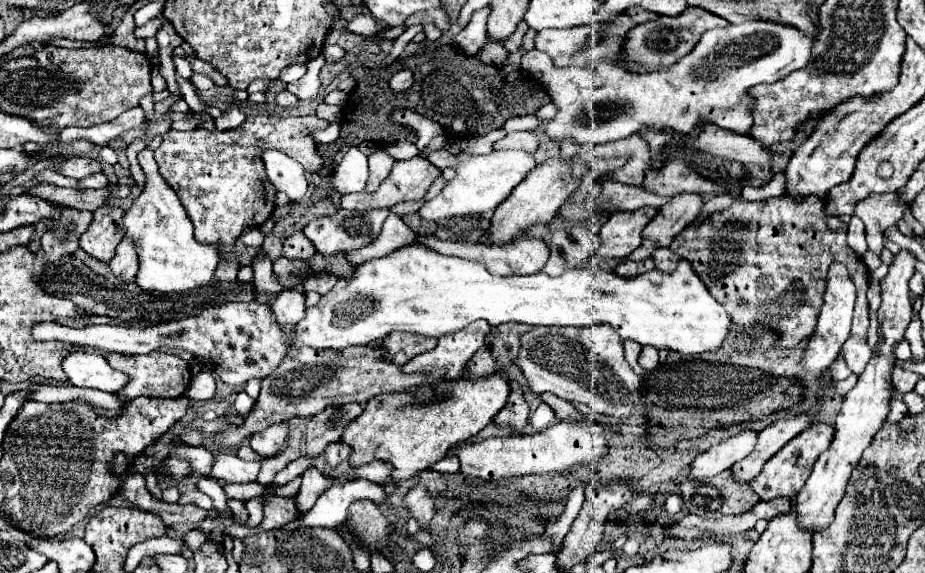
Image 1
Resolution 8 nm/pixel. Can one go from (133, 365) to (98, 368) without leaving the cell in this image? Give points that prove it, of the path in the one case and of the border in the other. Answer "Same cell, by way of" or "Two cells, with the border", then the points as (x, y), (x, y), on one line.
Two cells, with the border (106, 354), (106, 359), (113, 368), (122, 370), (126, 375), (130, 376), (129, 383), (118, 395)

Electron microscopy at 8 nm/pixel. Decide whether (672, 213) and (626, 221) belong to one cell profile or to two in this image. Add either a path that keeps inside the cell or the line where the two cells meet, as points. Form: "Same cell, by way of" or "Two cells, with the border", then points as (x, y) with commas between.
Two cells, with the border (626, 258), (641, 245), (642, 231), (649, 222), (653, 221), (658, 209)

